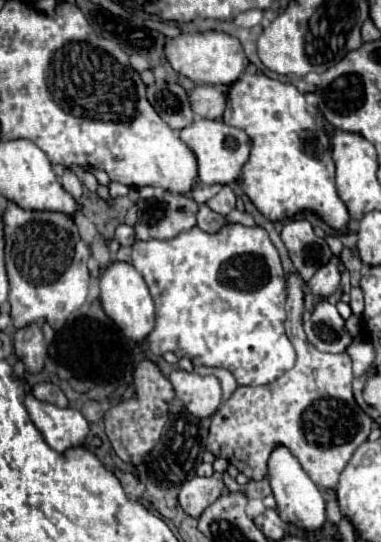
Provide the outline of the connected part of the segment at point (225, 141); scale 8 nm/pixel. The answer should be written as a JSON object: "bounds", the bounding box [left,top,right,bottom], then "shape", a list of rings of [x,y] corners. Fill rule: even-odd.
{"bounds":[179,117,251,185],"shape":[[[199,117],[199,119],[195,119],[193,125],[181,129],[179,137],[197,155],[199,183],[201,185],[213,185],[213,183],[227,185],[227,183],[237,181],[239,175],[241,175],[241,167],[249,159],[251,139],[247,137],[247,133],[237,129],[237,127],[229,127],[229,125],[225,125],[223,121],[217,121],[217,119],[203,119],[203,117]]]}

